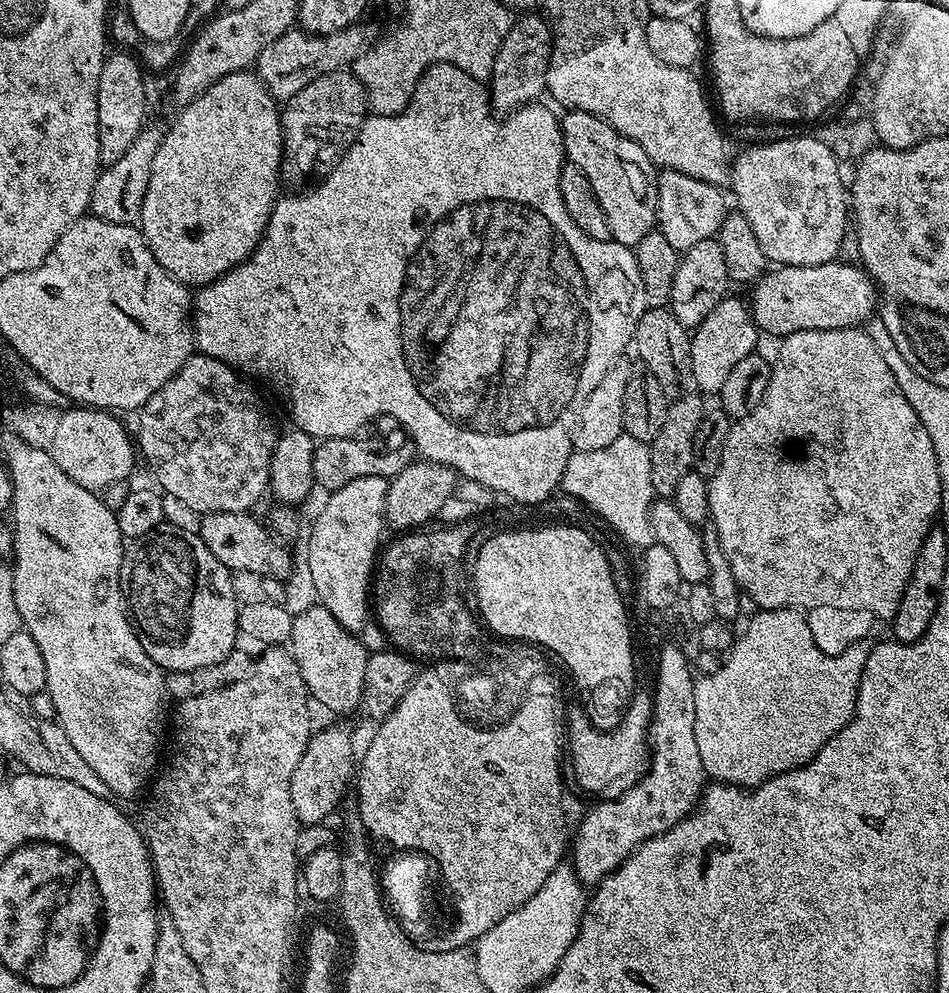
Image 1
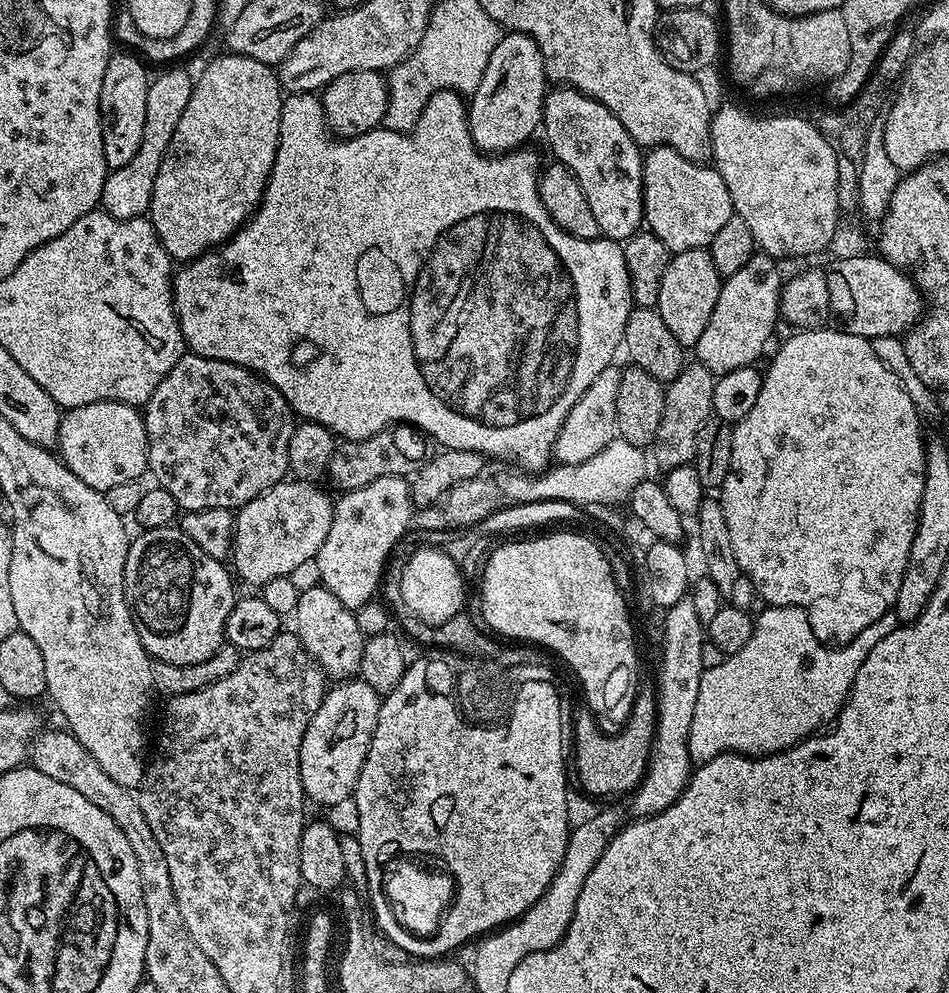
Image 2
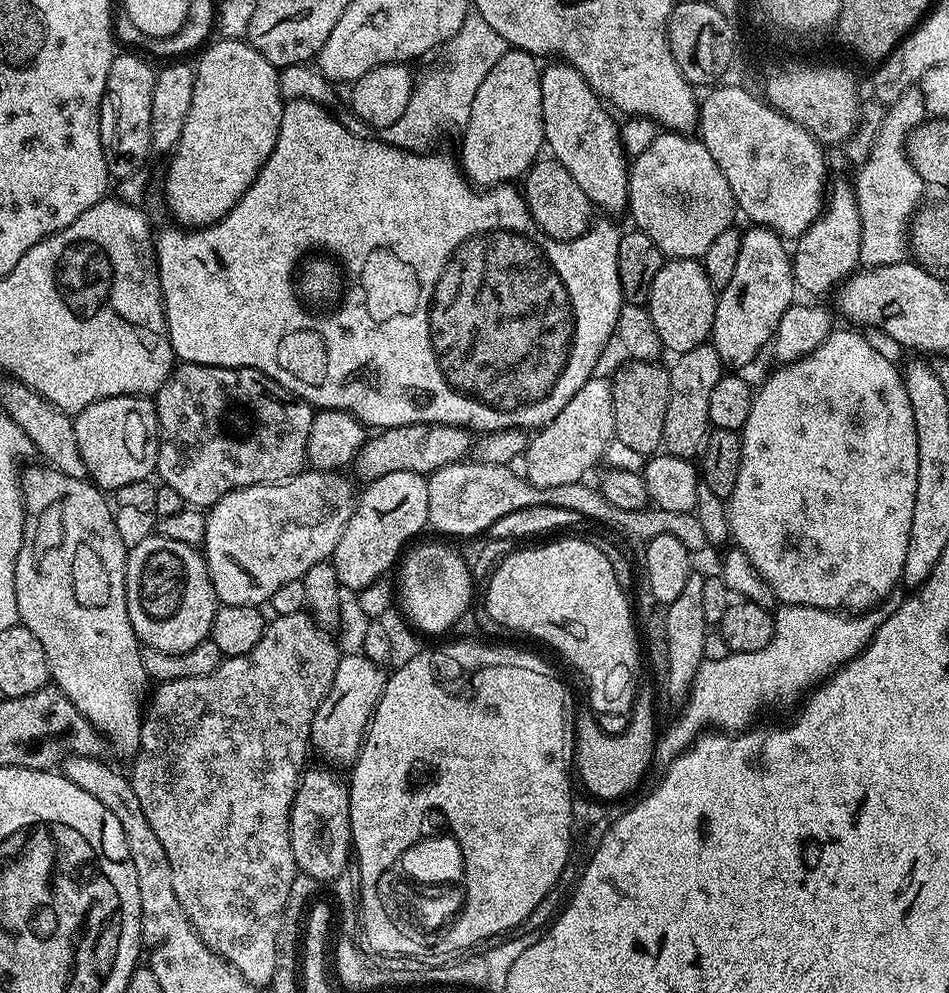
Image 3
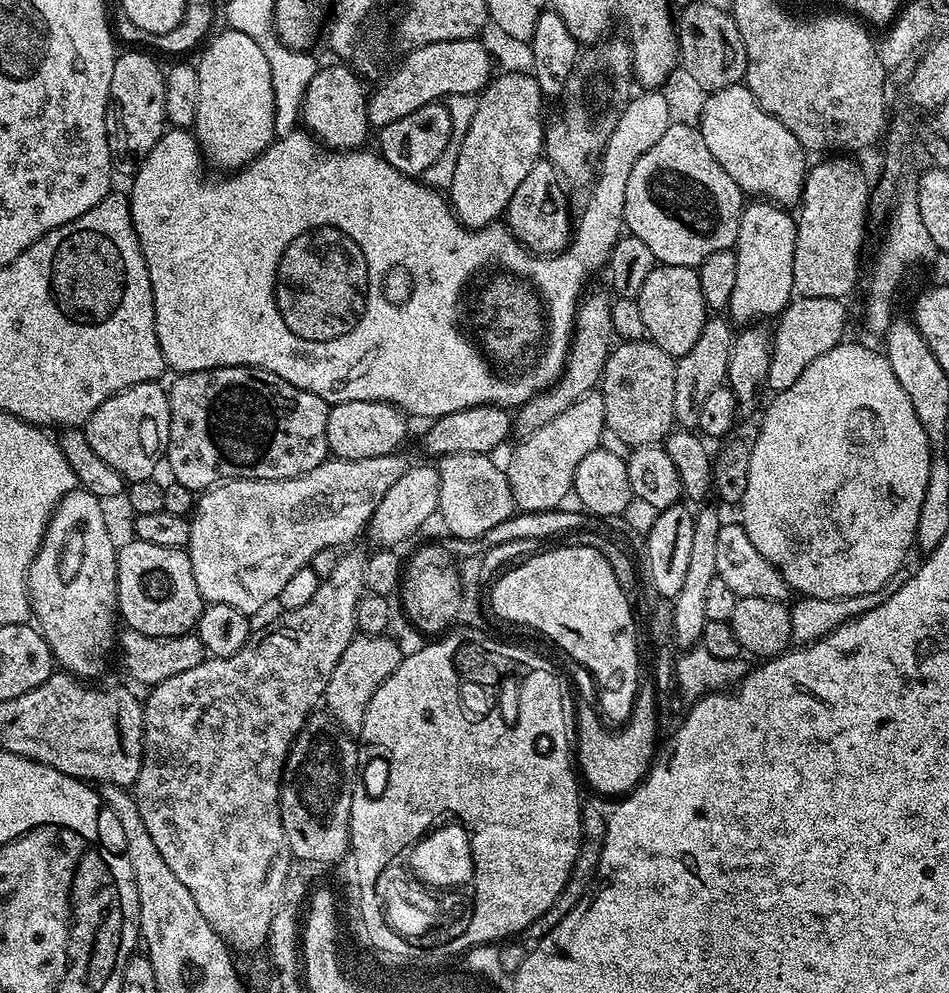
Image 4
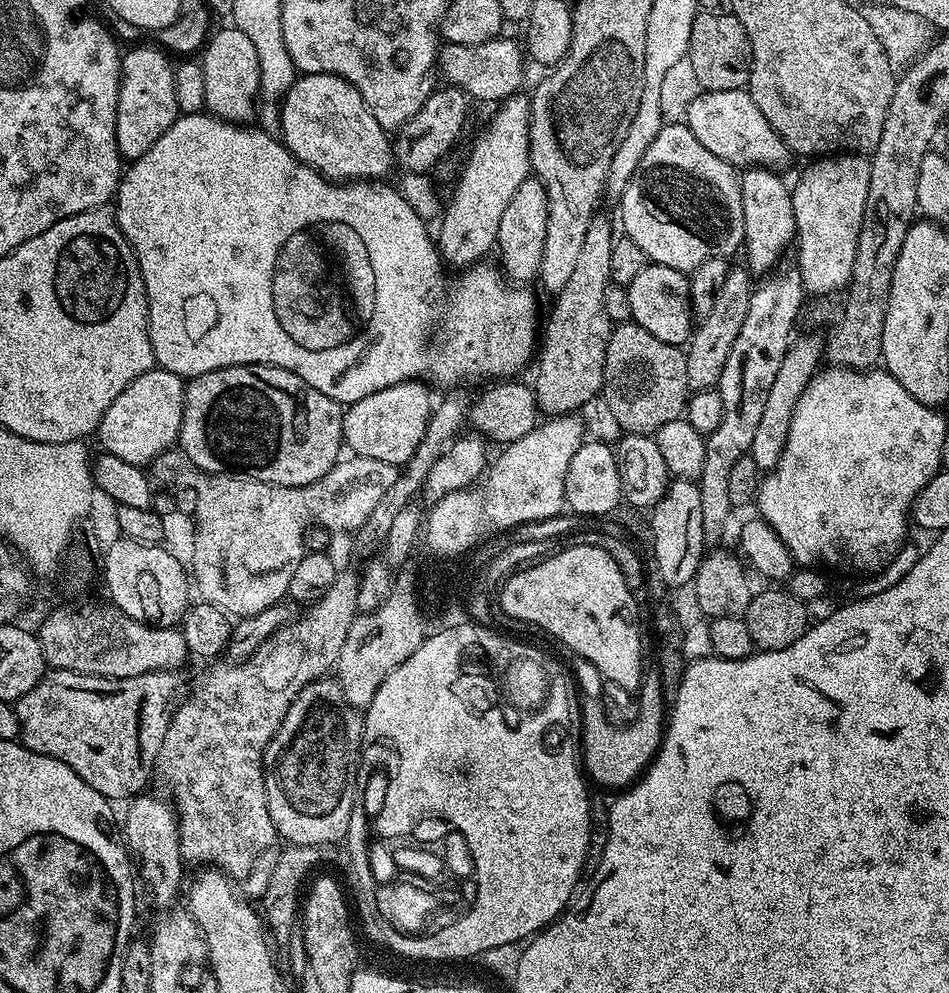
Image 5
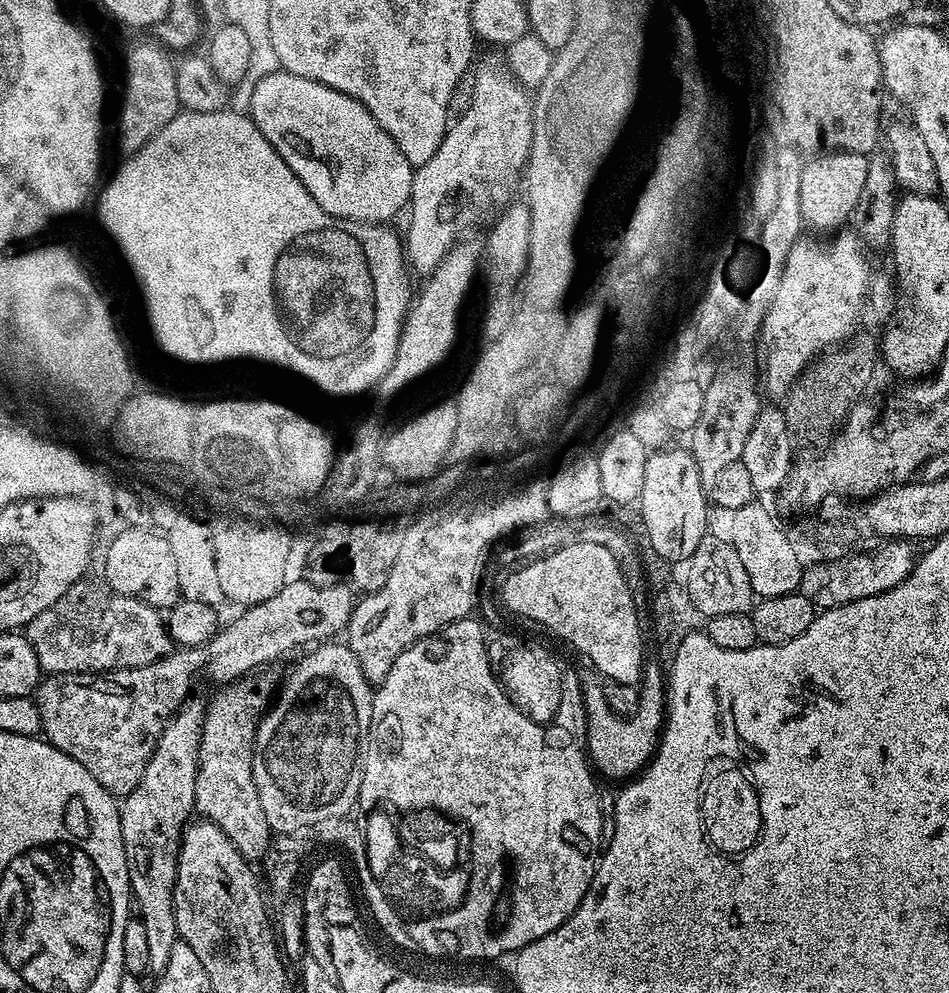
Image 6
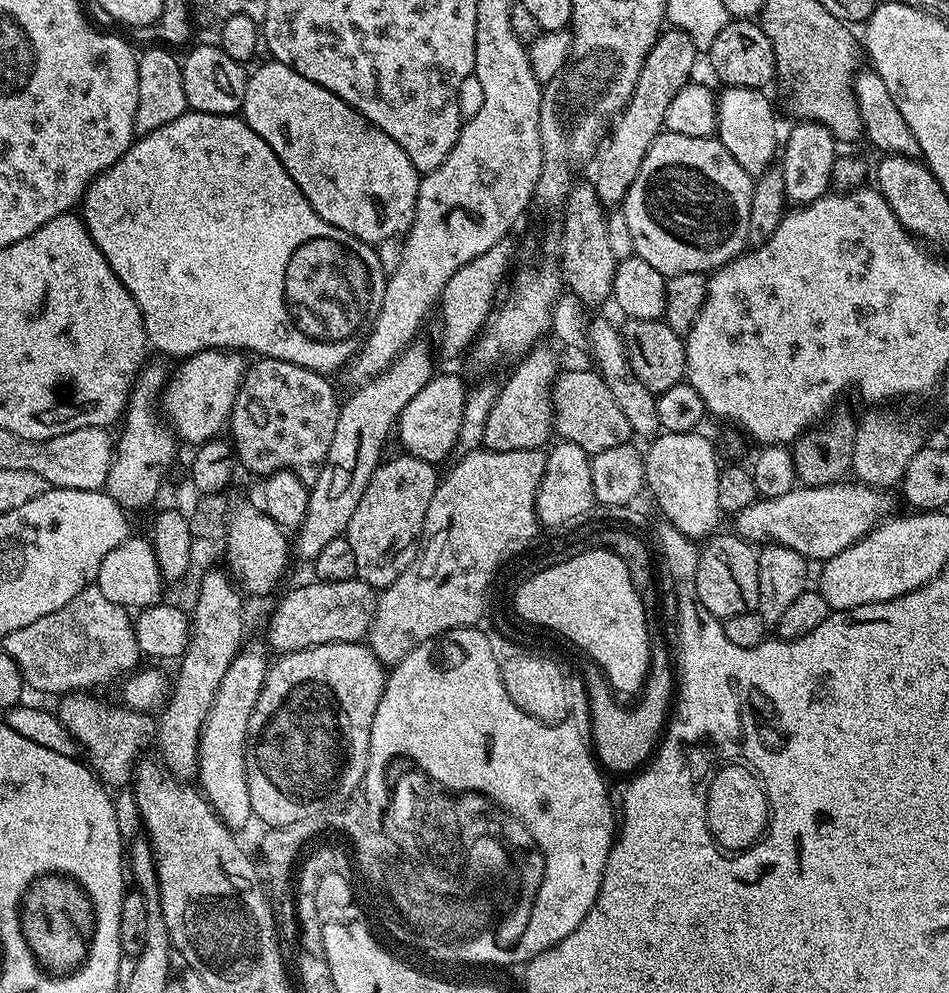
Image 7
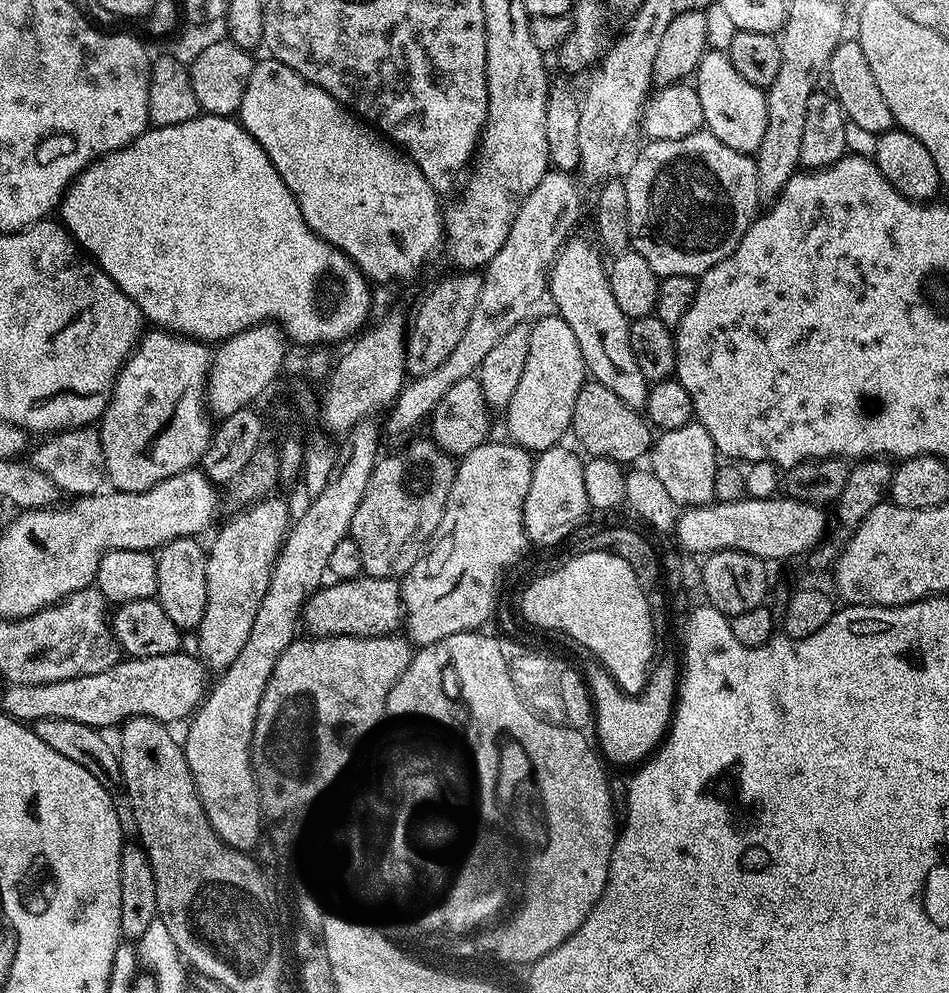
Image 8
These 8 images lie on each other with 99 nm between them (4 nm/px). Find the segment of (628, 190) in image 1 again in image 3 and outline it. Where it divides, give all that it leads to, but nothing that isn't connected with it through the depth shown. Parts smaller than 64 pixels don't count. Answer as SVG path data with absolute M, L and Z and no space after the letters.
M545 63L540 70L540 85L544 143L549 149L552 147L551 155L562 166L566 166L574 182L578 182L582 194L586 194L588 201L599 211L600 208L604 211L601 213L623 213L628 207L630 160L626 155L621 125L620 128L616 125L605 101L596 95L573 64Z

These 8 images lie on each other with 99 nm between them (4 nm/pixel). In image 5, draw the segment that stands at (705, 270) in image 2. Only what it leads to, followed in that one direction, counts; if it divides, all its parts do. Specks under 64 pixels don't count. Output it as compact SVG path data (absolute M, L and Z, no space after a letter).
M649 262L634 277L634 282L626 286L626 291L630 298L631 323L642 326L642 330L654 334L654 338L659 338L662 342L681 346L689 343L694 331L694 313L690 280L685 273L674 270L670 266Z

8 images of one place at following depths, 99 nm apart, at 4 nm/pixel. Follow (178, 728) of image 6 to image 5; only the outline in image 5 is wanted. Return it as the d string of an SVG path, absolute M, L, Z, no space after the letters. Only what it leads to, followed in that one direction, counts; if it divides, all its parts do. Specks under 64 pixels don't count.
M141 794L127 805L128 813L122 824L122 840L138 869L138 876L144 879L146 887L156 900L168 900L180 888L186 865L180 857L180 835L176 821L175 807L163 795Z

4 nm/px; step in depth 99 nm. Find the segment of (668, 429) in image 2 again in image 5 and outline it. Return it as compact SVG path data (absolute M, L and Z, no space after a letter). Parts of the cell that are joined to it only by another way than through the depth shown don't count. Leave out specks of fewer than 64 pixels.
M731 265L726 281L722 282L722 287L714 298L713 309L695 327L685 353L687 384L691 391L700 391L719 385L730 348L735 338L738 338L739 331L742 330L743 321L749 309L750 298L754 291L754 283L752 284L750 279L752 279L751 273L743 265Z

